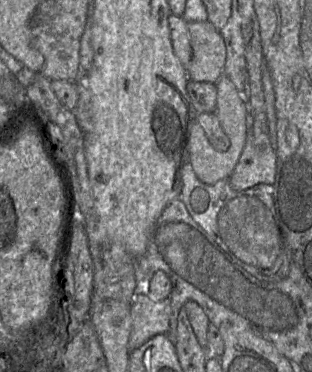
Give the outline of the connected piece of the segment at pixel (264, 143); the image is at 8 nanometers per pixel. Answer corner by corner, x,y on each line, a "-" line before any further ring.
247,106
247,135
237,165
228,181
234,191
244,191
259,184
274,186
276,178
276,147
269,136
265,120
253,122

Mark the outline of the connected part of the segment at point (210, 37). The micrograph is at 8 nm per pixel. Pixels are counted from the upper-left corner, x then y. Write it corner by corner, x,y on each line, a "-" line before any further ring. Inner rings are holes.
209,21
188,22
192,58
186,67
188,79
216,84
226,58
224,40

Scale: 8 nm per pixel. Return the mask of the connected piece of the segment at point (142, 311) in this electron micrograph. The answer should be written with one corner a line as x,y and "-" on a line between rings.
136,294
131,304
132,328
128,342
129,351
139,348
156,335
167,335
169,312
168,299
156,301
148,294

